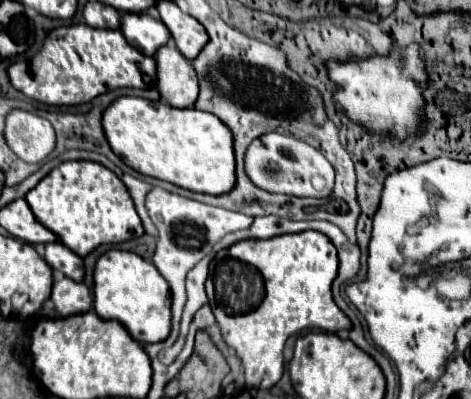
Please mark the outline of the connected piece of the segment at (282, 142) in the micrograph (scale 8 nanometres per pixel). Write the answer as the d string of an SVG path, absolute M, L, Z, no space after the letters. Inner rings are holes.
M269 132L253 140L253 144L245 154L245 170L247 170L247 176L259 188L267 192L277 192L277 194L327 198L333 192L333 184L335 184L333 166L321 152L317 152L313 146L297 138L277 134L277 132Z

